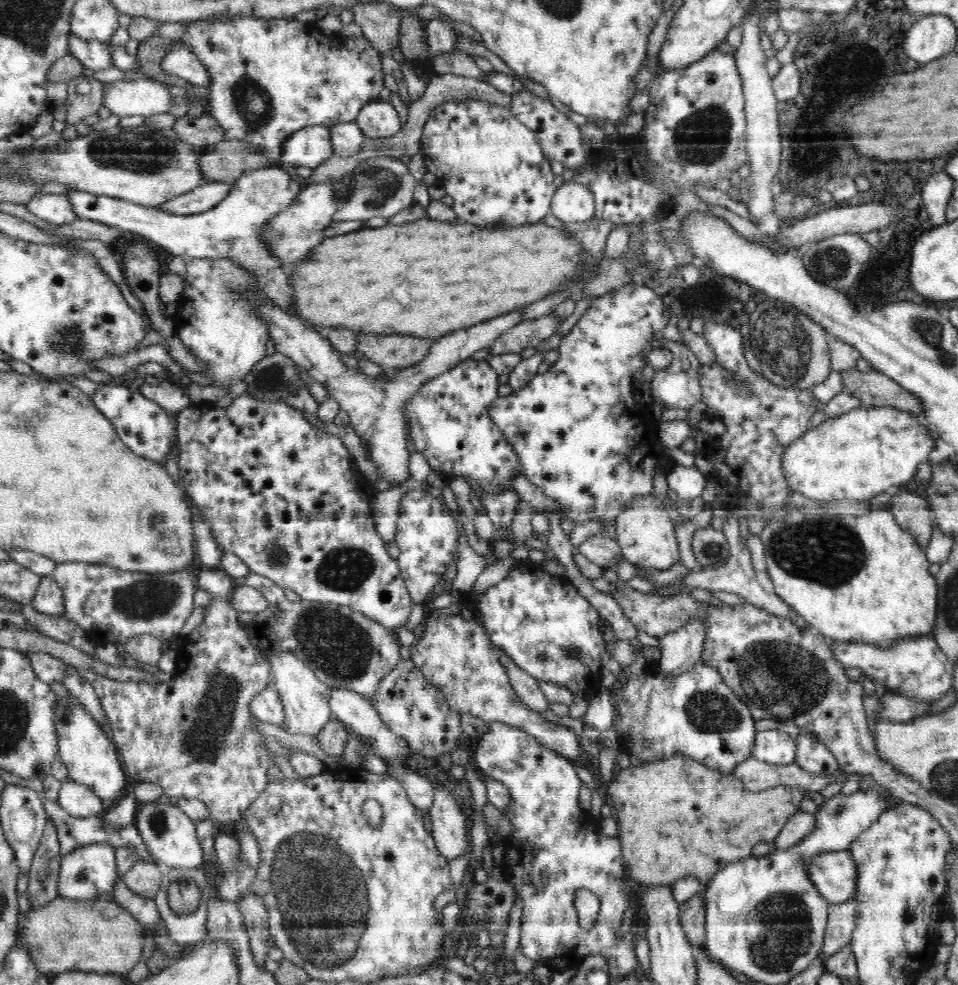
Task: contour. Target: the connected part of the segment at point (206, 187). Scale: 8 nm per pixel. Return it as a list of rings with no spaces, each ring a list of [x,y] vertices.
[[[204,182],[194,190],[164,202],[156,209],[172,214],[200,214],[218,206],[230,194],[230,183]]]

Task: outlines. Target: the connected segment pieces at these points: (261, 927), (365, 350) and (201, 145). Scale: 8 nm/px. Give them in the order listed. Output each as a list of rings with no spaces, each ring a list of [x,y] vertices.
[[[249,891],[238,903],[245,922],[244,927],[250,938],[252,957],[258,967],[265,968],[265,962],[268,960],[270,952],[268,941],[271,931],[264,901],[259,894]]]
[[[359,334],[356,348],[368,360],[378,366],[404,369],[414,366],[428,354],[434,346],[434,338],[418,338],[404,334]]]
[[[210,114],[200,118],[186,116],[177,119],[173,129],[176,136],[182,142],[187,142],[195,152],[203,152],[211,148],[212,144],[225,140],[224,131]]]

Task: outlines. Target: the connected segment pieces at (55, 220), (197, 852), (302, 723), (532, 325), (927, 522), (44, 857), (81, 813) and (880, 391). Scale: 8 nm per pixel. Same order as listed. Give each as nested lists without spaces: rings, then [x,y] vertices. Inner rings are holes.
[[[36,194],[26,206],[34,216],[52,224],[63,225],[77,219],[67,194]]]
[[[160,798],[151,803],[140,804],[134,825],[159,864],[167,864],[172,868],[201,868],[204,864],[203,850],[194,821],[176,805],[170,805],[167,799]]]
[[[287,650],[268,654],[266,658],[271,668],[272,688],[279,694],[284,707],[284,731],[288,734],[318,737],[332,714],[332,709],[328,704],[329,686],[320,682],[309,666],[306,666],[295,654],[287,652]]]
[[[544,314],[534,320],[526,320],[509,328],[488,346],[488,357],[492,355],[520,353],[525,348],[537,347],[542,340],[550,338],[563,321],[553,314]]]
[[[900,487],[894,491],[893,496],[888,510],[896,519],[896,523],[911,534],[922,550],[925,550],[935,527],[927,497],[910,494]]]
[[[48,818],[48,824],[44,828],[42,840],[28,872],[26,895],[31,904],[30,910],[46,906],[57,897],[61,860],[57,830],[51,818]]]
[[[72,780],[62,783],[57,801],[75,817],[98,816],[106,806],[88,787]]]
[[[856,367],[843,371],[841,383],[842,392],[851,394],[860,400],[864,406],[890,406],[908,411],[918,420],[924,421],[921,402],[907,390],[904,390],[891,378],[880,374],[876,370],[862,372]]]

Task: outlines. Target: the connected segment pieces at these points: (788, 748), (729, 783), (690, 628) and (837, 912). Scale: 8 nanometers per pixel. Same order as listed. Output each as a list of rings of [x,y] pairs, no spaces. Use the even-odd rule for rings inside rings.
[[[766,730],[757,732],[752,757],[773,765],[789,765],[795,762],[796,743],[786,732]]]
[[[676,753],[666,760],[660,760],[658,762],[641,763],[640,761],[633,761],[631,766],[620,770],[616,778],[612,778],[612,783],[608,786],[608,793],[610,794],[610,798],[612,798],[612,806],[616,808],[618,815],[617,838],[621,844],[626,878],[634,879],[640,884],[646,884],[648,888],[654,885],[672,885],[676,880],[686,878],[686,876],[693,876],[696,880],[700,881],[703,887],[706,886],[712,880],[712,876],[718,870],[722,870],[724,866],[728,866],[730,862],[738,862],[738,860],[748,858],[752,854],[752,848],[758,842],[773,843],[776,840],[776,836],[779,836],[780,831],[784,828],[784,824],[788,822],[788,818],[800,811],[801,802],[805,798],[801,789],[790,788],[789,786],[774,786],[774,788],[768,788],[768,790],[762,790],[762,792],[746,790],[736,775],[722,774],[717,770],[712,770],[684,753]]]
[[[694,619],[676,632],[661,636],[659,660],[662,673],[676,676],[690,670],[701,660],[706,640],[706,619]]]
[[[853,897],[842,904],[830,905],[822,948],[825,962],[851,942],[854,930],[856,930],[856,911],[857,902]]]

